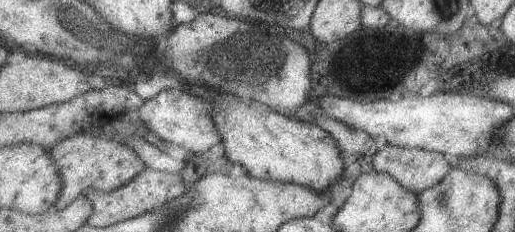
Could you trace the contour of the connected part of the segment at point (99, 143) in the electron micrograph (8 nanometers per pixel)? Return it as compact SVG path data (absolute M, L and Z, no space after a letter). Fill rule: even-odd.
M78 133L70 139L64 139L50 151L50 155L56 161L56 167L62 175L64 187L58 197L56 209L66 209L72 202L75 202L86 190L97 189L110 193L132 181L136 175L140 175L146 168L144 161L138 157L135 149L126 144L108 141L103 137L94 137L85 133Z

